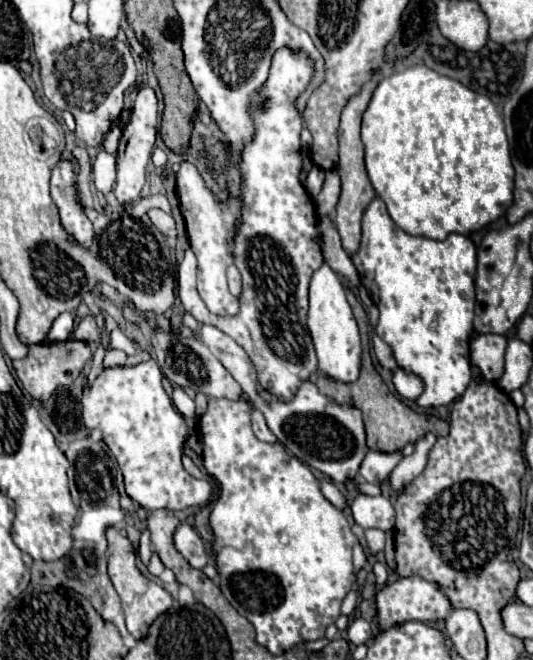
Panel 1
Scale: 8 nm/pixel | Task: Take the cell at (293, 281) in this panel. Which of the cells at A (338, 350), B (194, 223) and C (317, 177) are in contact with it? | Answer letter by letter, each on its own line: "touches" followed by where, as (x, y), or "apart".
A: touches (306, 317)
B: touches (201, 296)
C: touches (306, 191)

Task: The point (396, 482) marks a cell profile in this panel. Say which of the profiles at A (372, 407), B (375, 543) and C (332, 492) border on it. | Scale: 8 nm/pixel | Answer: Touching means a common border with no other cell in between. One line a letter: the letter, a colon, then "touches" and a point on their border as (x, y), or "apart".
A: touches (420, 439)
B: apart
C: apart

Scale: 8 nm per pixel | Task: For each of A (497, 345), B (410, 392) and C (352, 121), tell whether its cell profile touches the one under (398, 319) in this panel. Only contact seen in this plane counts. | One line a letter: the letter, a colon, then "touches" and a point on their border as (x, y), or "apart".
A: touches (468, 352)
B: touches (415, 375)
C: touches (360, 225)

